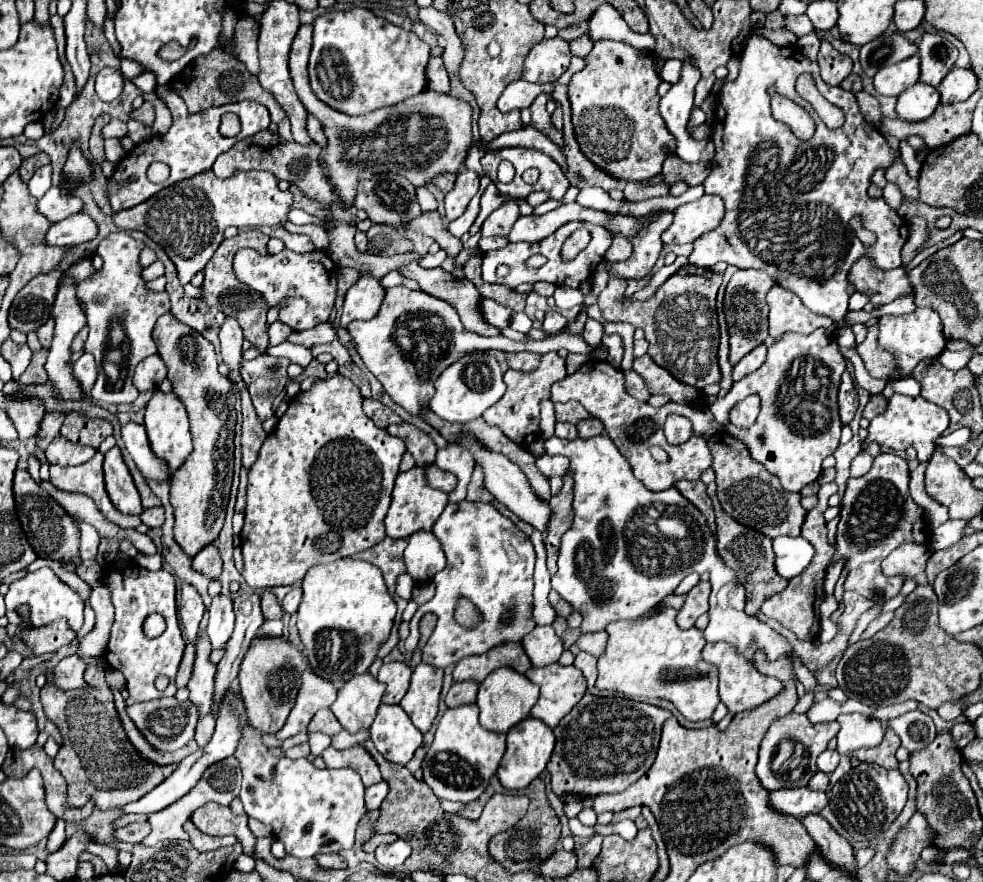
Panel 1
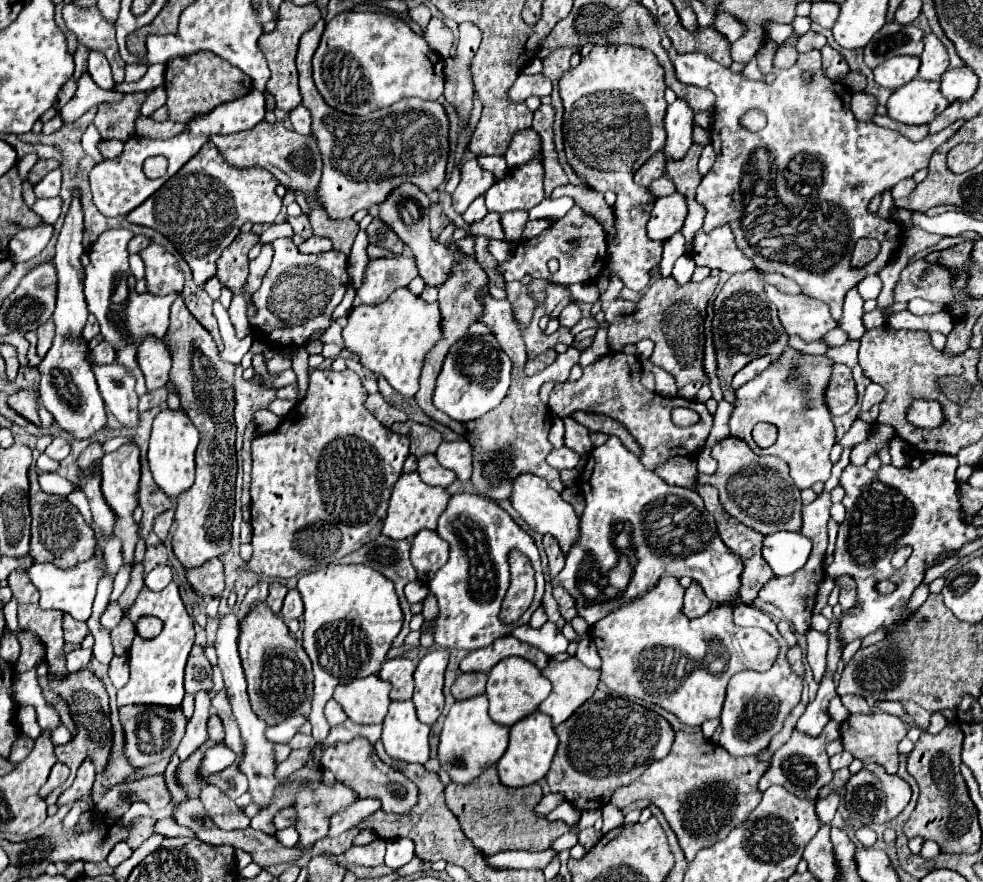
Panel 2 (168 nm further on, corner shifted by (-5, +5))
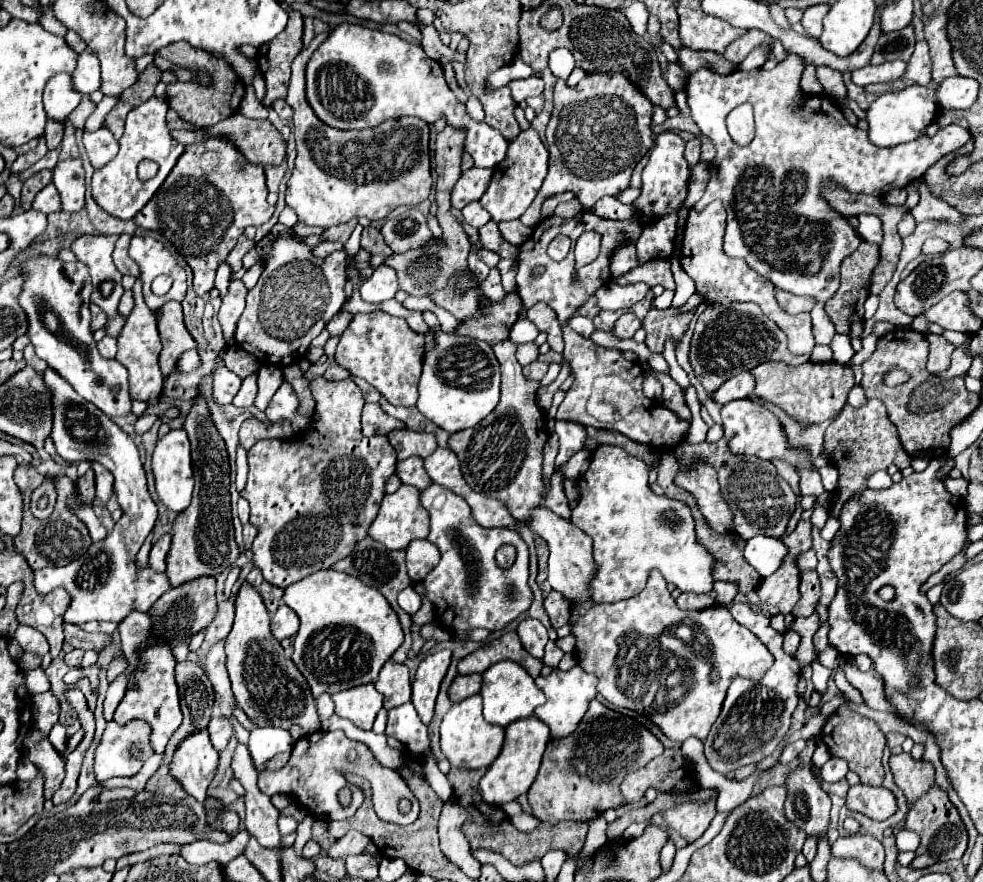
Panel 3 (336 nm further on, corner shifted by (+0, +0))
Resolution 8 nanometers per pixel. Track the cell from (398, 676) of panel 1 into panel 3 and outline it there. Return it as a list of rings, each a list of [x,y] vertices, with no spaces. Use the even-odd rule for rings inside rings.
[[[388,661],[382,667],[378,681],[374,685],[376,685],[376,691],[384,695],[384,709],[394,709],[410,701],[410,679],[408,679],[406,665]]]

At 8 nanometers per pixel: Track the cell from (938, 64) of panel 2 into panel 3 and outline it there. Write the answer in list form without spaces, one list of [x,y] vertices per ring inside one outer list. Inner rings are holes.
[[[918,41],[904,77],[918,85],[930,85],[930,67],[932,63],[930,63],[930,53],[928,53],[928,43]]]

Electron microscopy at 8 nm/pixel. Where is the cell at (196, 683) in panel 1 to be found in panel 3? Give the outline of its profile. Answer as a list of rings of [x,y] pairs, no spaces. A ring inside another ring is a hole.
[[[198,731],[186,737],[172,759],[172,777],[192,795],[196,801],[206,801],[208,785],[214,779],[218,767],[218,751],[208,739],[208,731]]]

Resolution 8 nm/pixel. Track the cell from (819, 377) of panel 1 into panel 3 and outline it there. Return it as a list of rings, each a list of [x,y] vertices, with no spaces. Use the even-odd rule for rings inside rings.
[[[736,399],[730,401],[728,405],[722,407],[722,426],[724,430],[724,437],[730,443],[730,451],[736,455],[754,455],[760,459],[772,459],[778,457],[782,461],[788,461],[790,465],[800,469],[800,495],[814,495],[820,497],[824,493],[822,481],[818,477],[818,471],[812,469],[812,465],[808,463],[808,453],[806,451],[790,451],[786,445],[786,439],[782,435],[780,423],[778,419],[762,407],[762,403],[758,399]]]

